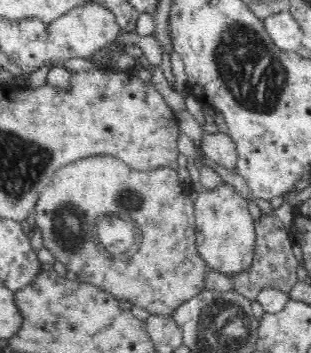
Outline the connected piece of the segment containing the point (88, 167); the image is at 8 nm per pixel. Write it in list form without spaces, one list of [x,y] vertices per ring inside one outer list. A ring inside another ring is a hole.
[[[107,155],[83,158],[59,167],[39,193],[33,211],[43,246],[69,272],[77,274],[78,282],[97,286],[151,314],[171,315],[180,303],[203,292],[203,276],[209,272],[206,262],[196,252],[194,202],[185,194],[181,183],[171,168],[130,169]],[[99,214],[127,214],[127,218],[135,218],[143,228],[143,244],[138,252],[117,262],[109,254],[103,258],[93,244],[95,238],[91,238],[91,222]]]

